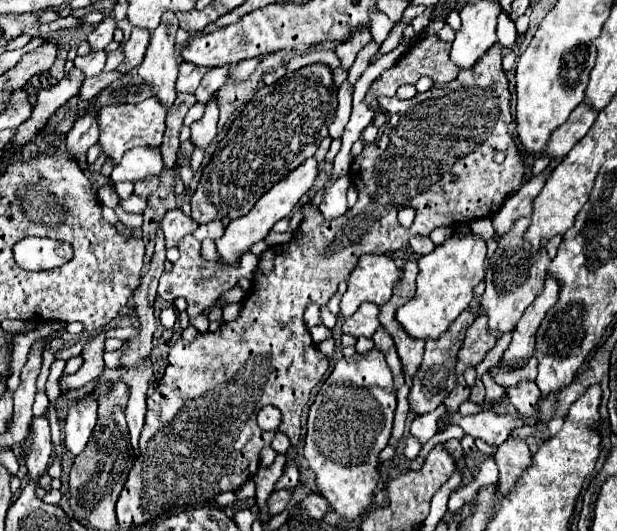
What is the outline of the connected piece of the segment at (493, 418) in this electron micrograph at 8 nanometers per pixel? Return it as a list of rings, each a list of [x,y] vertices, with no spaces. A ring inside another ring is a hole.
[[[480,411],[468,417],[460,417],[460,413],[454,413],[450,417],[442,415],[442,419],[438,421],[438,427],[442,427],[446,421],[460,423],[460,427],[468,435],[482,437],[488,445],[500,445],[502,441],[506,441],[512,429],[524,425],[524,419],[518,415],[498,415],[494,411]]]

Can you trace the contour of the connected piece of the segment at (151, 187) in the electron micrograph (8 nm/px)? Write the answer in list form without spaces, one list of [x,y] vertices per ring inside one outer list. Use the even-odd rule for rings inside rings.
[[[158,177],[156,179],[144,179],[144,181],[138,181],[136,185],[134,185],[134,193],[138,195],[138,197],[142,197],[142,199],[148,199],[150,195],[152,195],[152,191],[156,191],[158,189]]]

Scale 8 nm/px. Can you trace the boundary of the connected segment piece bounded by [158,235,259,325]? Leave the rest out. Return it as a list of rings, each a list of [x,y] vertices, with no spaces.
[[[186,235],[178,243],[178,249],[180,249],[180,259],[174,263],[174,269],[170,273],[162,275],[160,285],[158,285],[158,295],[164,301],[174,301],[176,297],[184,297],[188,301],[188,317],[190,319],[198,317],[204,309],[210,309],[212,311],[212,321],[222,325],[224,319],[222,319],[222,311],[216,307],[216,299],[224,291],[232,289],[240,281],[240,277],[252,280],[258,267],[258,256],[249,252],[245,253],[238,267],[222,265],[221,263],[216,263],[216,261],[204,261],[200,257],[200,243],[192,235]]]

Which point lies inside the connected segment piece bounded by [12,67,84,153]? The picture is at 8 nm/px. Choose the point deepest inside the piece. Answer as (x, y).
(49, 100)

